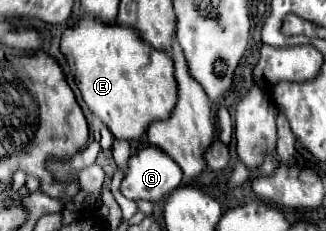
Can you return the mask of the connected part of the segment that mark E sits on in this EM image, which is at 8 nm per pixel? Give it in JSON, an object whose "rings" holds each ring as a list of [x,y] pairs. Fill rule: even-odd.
{"rings":[[[80,17],[62,33],[60,51],[70,65],[84,103],[116,139],[140,139],[152,121],[170,115],[176,103],[174,63],[166,51],[144,45],[136,29]]]}

